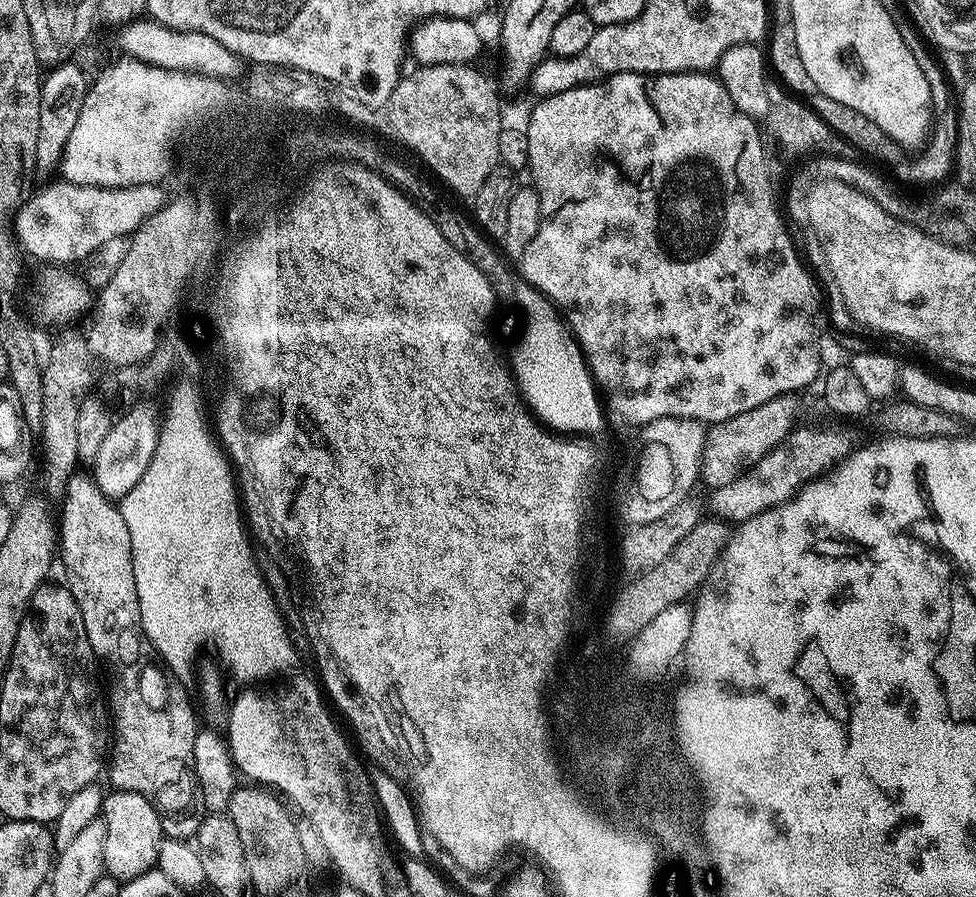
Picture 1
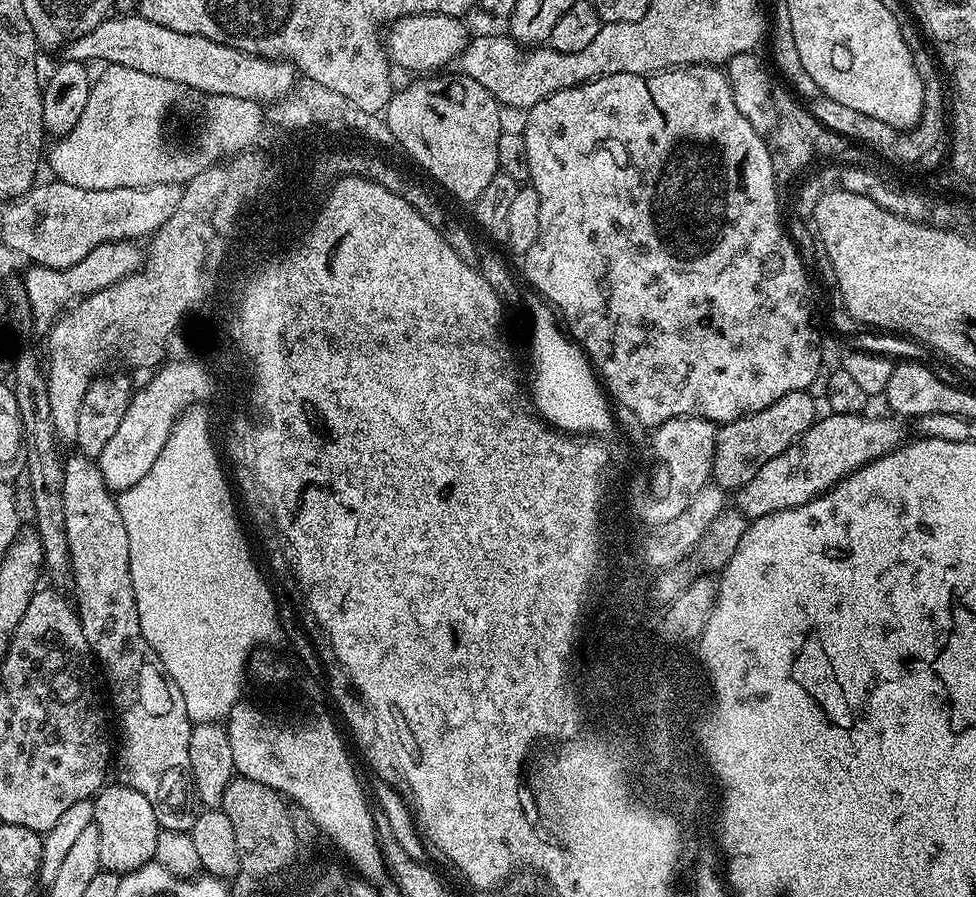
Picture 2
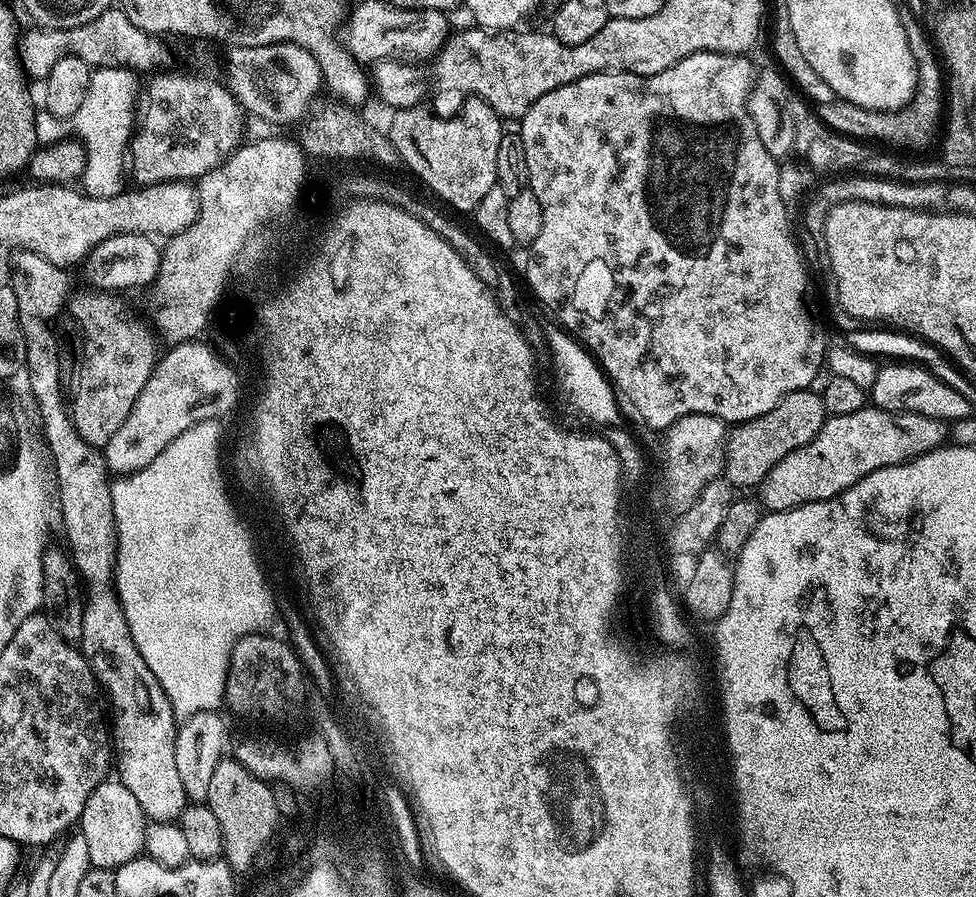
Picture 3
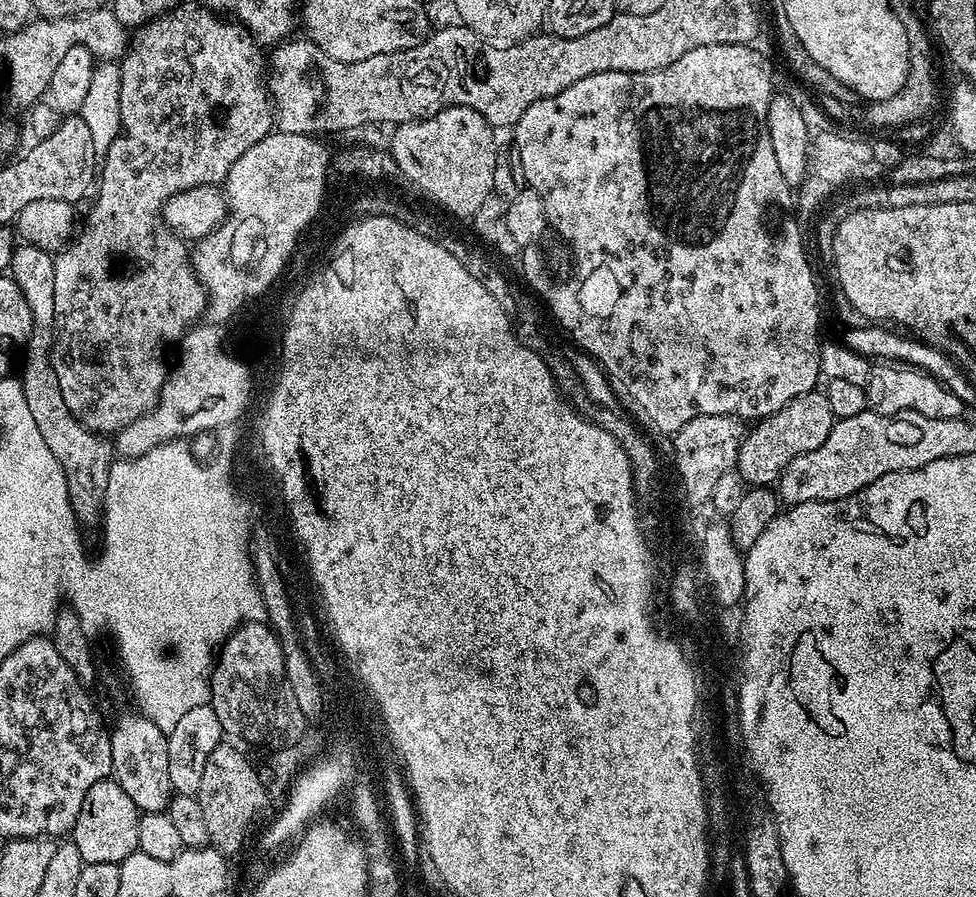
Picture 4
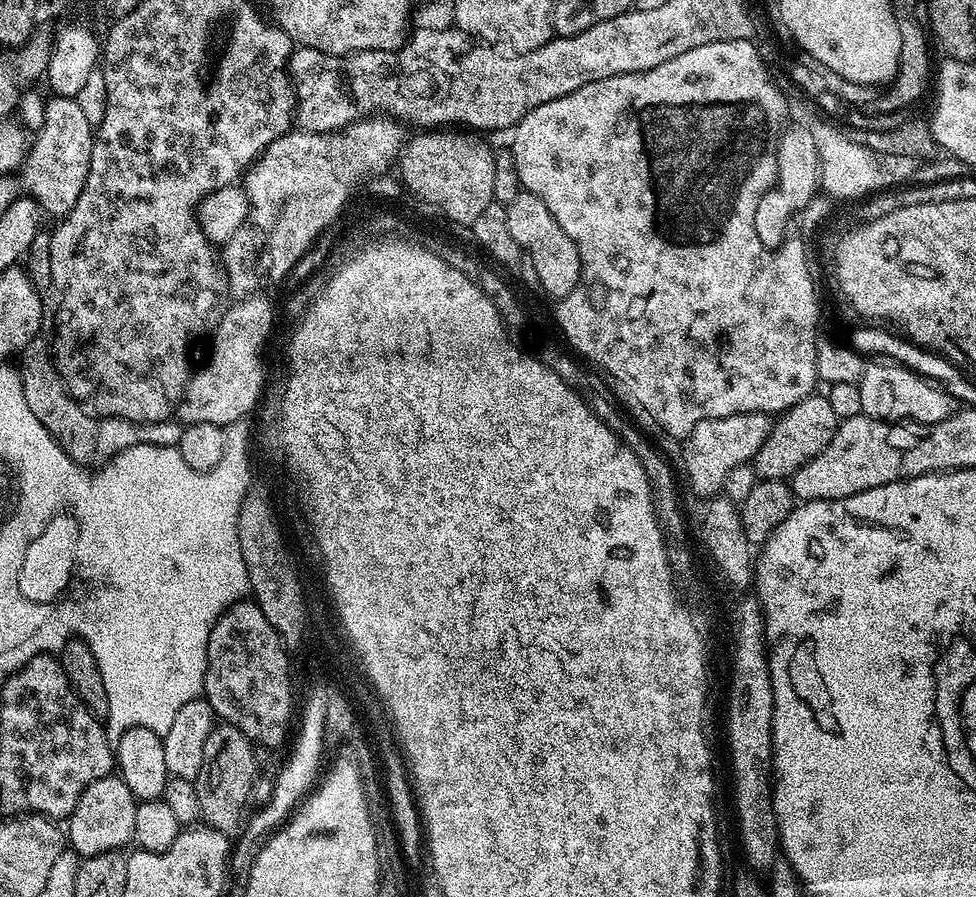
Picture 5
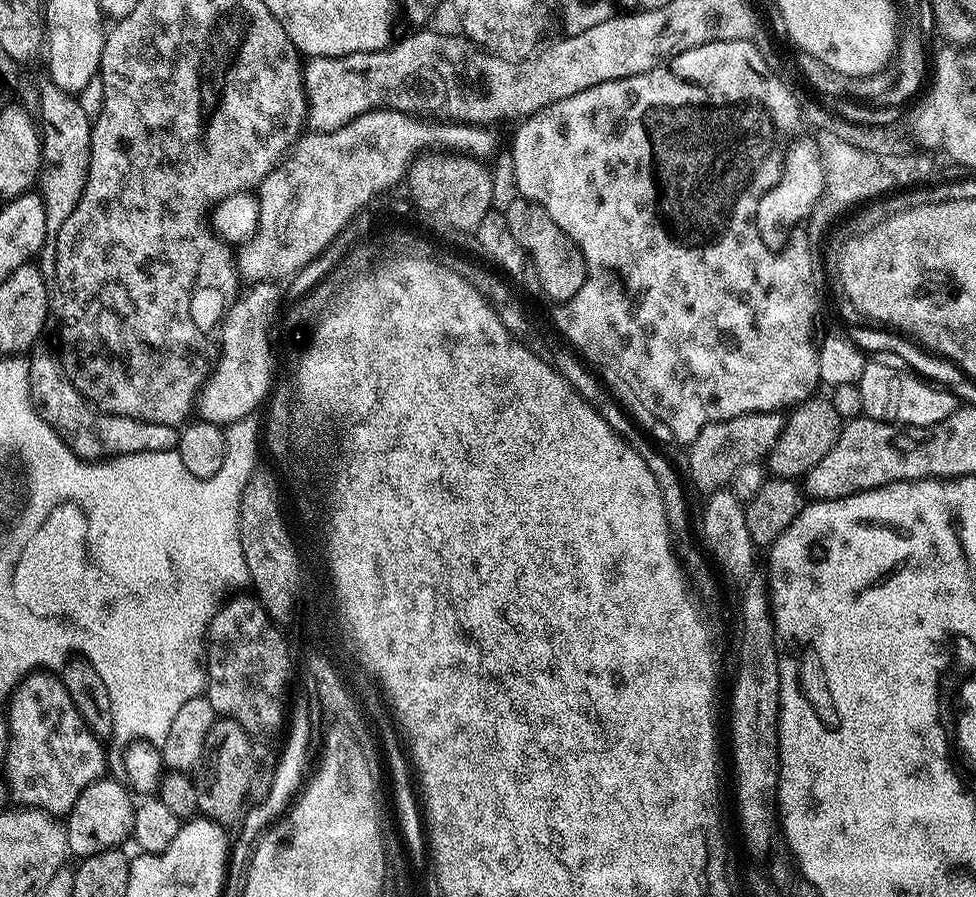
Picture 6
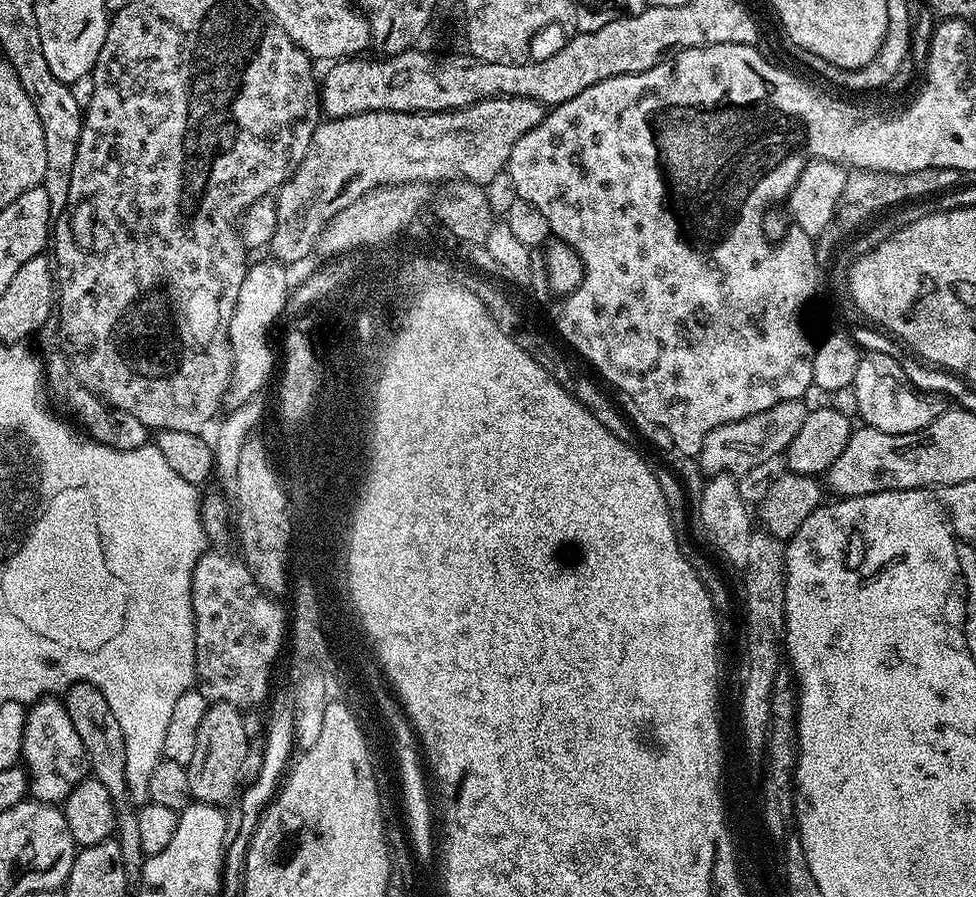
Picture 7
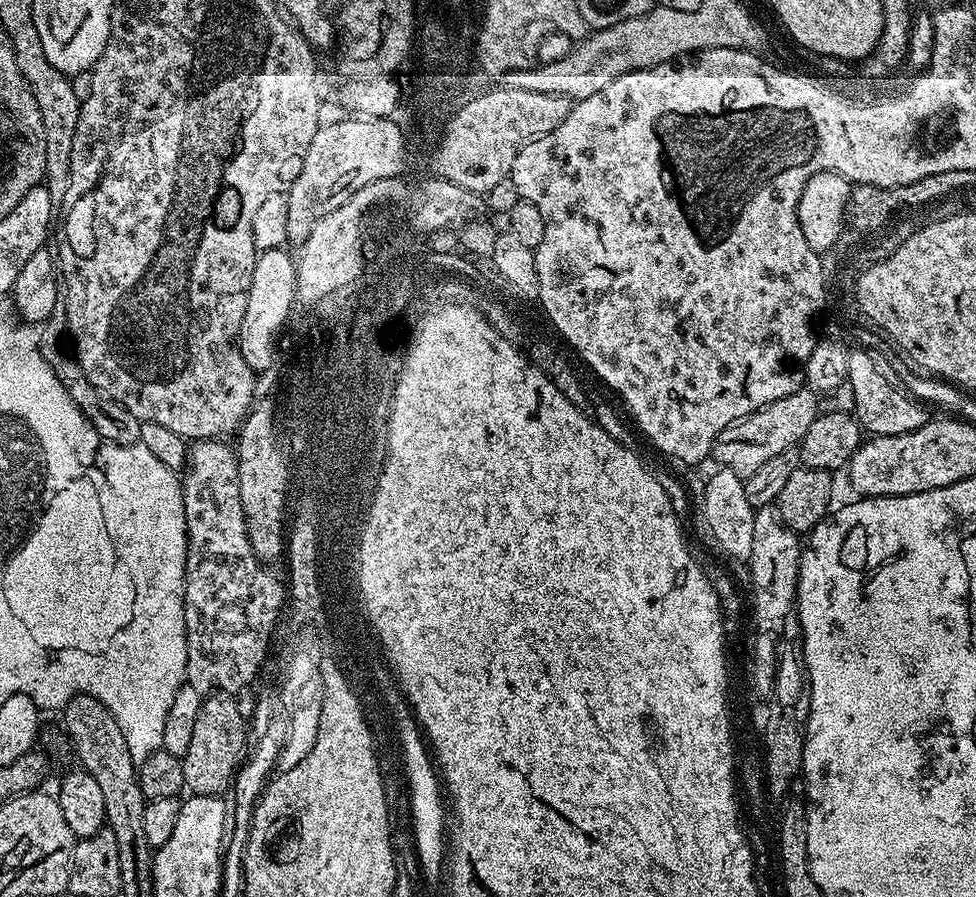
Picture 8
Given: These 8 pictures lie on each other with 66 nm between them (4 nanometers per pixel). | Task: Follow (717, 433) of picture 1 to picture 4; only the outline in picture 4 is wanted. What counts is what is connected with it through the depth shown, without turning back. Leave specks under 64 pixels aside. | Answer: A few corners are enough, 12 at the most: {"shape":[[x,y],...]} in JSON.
{"shape":[[822,390],[747,429],[735,470],[775,485],[798,454],[818,450],[834,417]]}

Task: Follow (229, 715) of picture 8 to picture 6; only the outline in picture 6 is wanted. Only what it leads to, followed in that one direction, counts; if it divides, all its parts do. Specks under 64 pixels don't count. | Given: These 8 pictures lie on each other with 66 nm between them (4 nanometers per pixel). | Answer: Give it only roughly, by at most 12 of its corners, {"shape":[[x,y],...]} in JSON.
{"shape":[[218,718],[195,773],[198,809],[241,819],[252,784],[253,737]]}

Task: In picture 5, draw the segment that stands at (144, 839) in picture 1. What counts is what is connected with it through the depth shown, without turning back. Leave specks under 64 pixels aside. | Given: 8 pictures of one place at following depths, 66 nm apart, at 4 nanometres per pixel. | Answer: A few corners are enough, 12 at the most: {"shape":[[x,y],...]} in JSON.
{"shape":[[119,775],[90,782],[66,820],[83,858],[133,843],[137,803]]}

